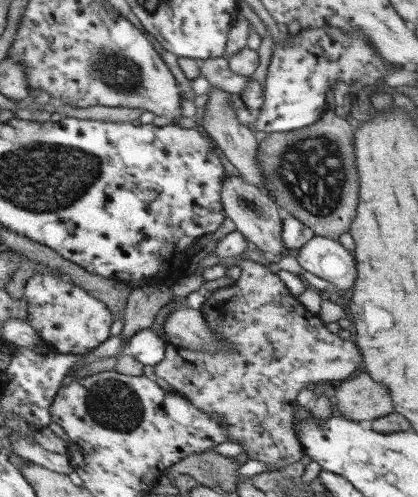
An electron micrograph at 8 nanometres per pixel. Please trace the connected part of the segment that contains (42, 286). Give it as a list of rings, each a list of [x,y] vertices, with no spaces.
[[[38,273],[27,282],[24,296],[30,304],[30,323],[48,344],[62,354],[87,355],[112,338],[114,313],[104,300],[88,290],[62,282],[60,277]]]

